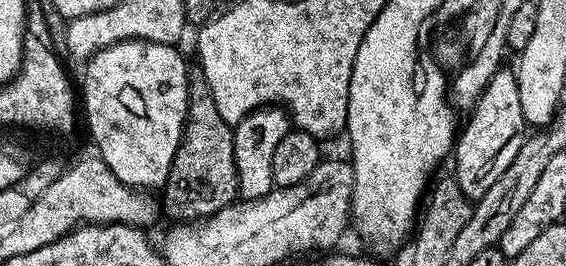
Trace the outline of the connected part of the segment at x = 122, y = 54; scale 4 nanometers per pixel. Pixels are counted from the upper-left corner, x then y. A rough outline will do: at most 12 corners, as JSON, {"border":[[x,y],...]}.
{"border":[[164,42],[85,63],[86,122],[116,180],[165,186],[188,65]]}

